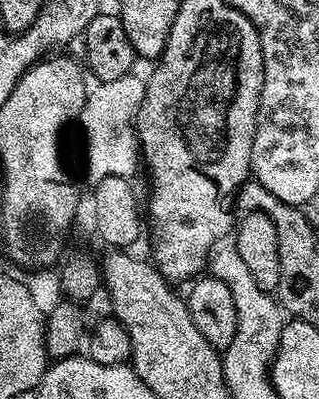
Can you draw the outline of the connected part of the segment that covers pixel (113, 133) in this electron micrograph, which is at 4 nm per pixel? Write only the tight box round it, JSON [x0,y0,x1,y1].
[80,73,146,181]

